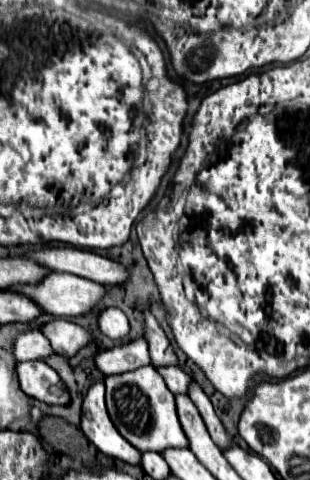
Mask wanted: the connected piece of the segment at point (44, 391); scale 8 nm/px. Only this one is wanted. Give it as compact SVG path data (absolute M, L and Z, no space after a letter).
M44 361L18 363L18 379L20 379L22 391L42 403L48 403L48 405L70 403L70 393L64 381Z

